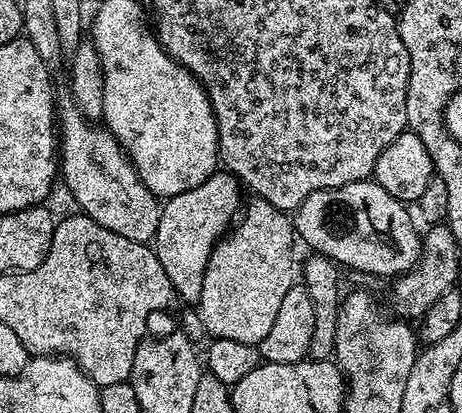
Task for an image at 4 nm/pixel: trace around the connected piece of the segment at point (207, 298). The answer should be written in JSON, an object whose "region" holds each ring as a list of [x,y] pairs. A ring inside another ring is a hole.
{"region":[[[251,198],[248,204],[246,201],[241,215],[234,221],[227,235],[216,244],[205,266],[205,278],[201,282],[197,311],[208,337],[217,340],[230,338],[232,342],[245,342],[256,346],[263,341],[265,334],[269,334],[270,328],[273,327],[277,310],[281,310],[281,301],[285,299],[285,294],[289,294],[289,290],[297,284],[295,244],[297,245],[297,233],[288,213],[277,210],[269,202],[258,198]]]}

